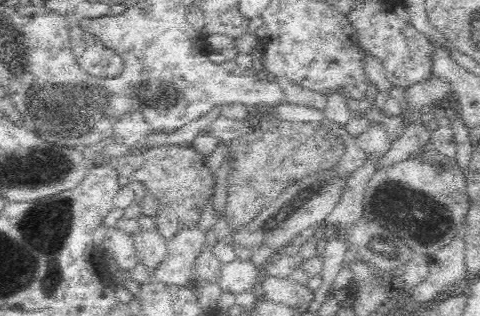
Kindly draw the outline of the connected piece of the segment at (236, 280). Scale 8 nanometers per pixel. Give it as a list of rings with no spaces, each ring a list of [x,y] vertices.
[[[233,260],[229,264],[219,265],[216,283],[222,292],[237,294],[249,290],[251,284],[257,280],[257,276],[259,276],[257,266],[253,266],[251,262]]]

